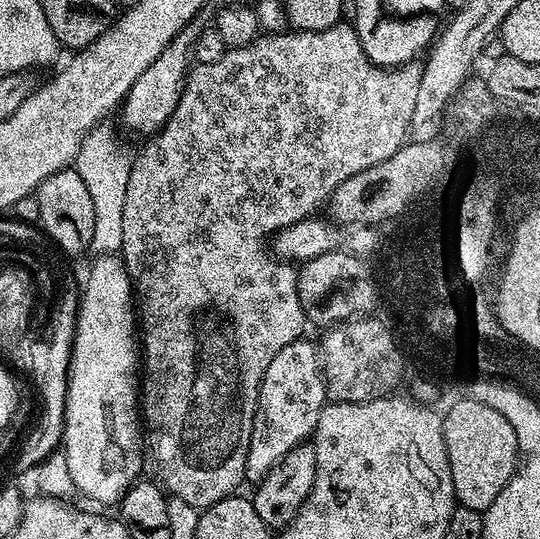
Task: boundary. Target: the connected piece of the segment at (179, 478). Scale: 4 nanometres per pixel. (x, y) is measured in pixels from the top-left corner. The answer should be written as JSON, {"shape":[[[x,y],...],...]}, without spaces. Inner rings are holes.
{"shape":[[[348,22],[335,24],[330,26],[330,30],[322,30],[321,32],[288,30],[285,36],[267,36],[267,34],[264,34],[255,40],[253,44],[247,44],[245,48],[228,48],[220,61],[210,62],[209,64],[197,63],[189,71],[188,79],[184,81],[184,89],[174,114],[170,114],[170,118],[164,124],[164,127],[145,143],[149,144],[137,154],[136,161],[134,159],[131,161],[128,169],[128,181],[126,182],[126,202],[122,206],[122,246],[120,247],[120,252],[122,253],[124,267],[128,269],[128,277],[132,279],[135,299],[139,301],[138,320],[142,325],[142,420],[146,425],[147,443],[148,440],[152,443],[152,456],[156,459],[157,470],[160,471],[160,476],[158,475],[159,483],[166,489],[169,497],[186,502],[197,510],[203,510],[214,506],[214,502],[222,502],[227,496],[233,495],[239,489],[236,487],[245,483],[244,471],[246,470],[246,458],[250,450],[250,434],[254,426],[254,414],[258,406],[258,394],[262,386],[262,378],[266,374],[266,366],[270,366],[270,362],[274,362],[274,358],[278,355],[278,350],[283,350],[286,346],[290,346],[290,342],[301,339],[305,335],[304,311],[306,311],[306,308],[298,291],[297,269],[295,267],[292,269],[293,265],[291,263],[273,255],[269,245],[268,248],[264,245],[264,239],[267,236],[268,239],[275,237],[277,232],[292,226],[294,223],[298,223],[302,219],[315,217],[320,212],[318,211],[319,208],[323,204],[325,207],[326,202],[331,201],[333,192],[342,182],[346,182],[354,174],[358,174],[370,166],[378,166],[382,162],[386,162],[386,158],[390,158],[399,148],[404,147],[406,143],[404,135],[407,134],[408,128],[413,127],[412,115],[414,114],[414,102],[418,102],[420,69],[421,65],[416,62],[401,64],[399,68],[391,70],[379,68],[377,64],[372,64],[362,50],[355,27]]]}

